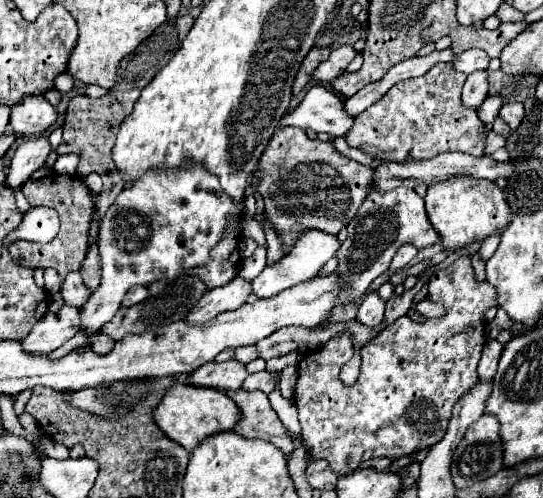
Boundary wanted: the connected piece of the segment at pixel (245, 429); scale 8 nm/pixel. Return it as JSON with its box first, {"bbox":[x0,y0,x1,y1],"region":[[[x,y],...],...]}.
{"bbox":[227,390,295,456],"region":[[[227,390],[227,396],[243,410],[243,418],[237,424],[235,432],[243,438],[259,438],[275,444],[283,454],[291,456],[295,444],[287,434],[285,426],[277,418],[277,412],[271,408],[267,394],[247,392],[247,390]]]}

